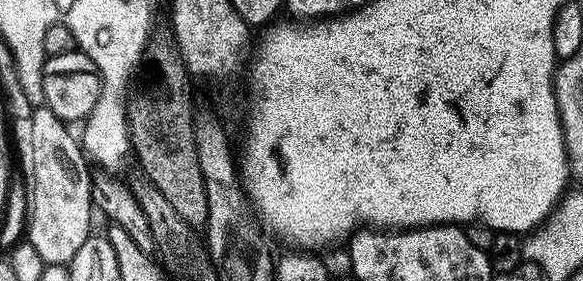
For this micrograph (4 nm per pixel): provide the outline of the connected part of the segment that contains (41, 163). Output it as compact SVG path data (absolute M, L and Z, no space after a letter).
M38 106L33 109L33 115L28 120L30 125L30 172L34 175L34 189L30 192L30 236L28 236L28 243L32 246L36 246L36 250L40 253L40 258L48 264L65 264L69 265L72 258L78 256L80 246L84 246L84 242L92 234L92 228L90 228L90 204L92 208L92 189L90 190L90 168L88 163L88 157L83 151L83 146L69 132L67 121L56 118L56 114L52 114L52 110L45 106Z

